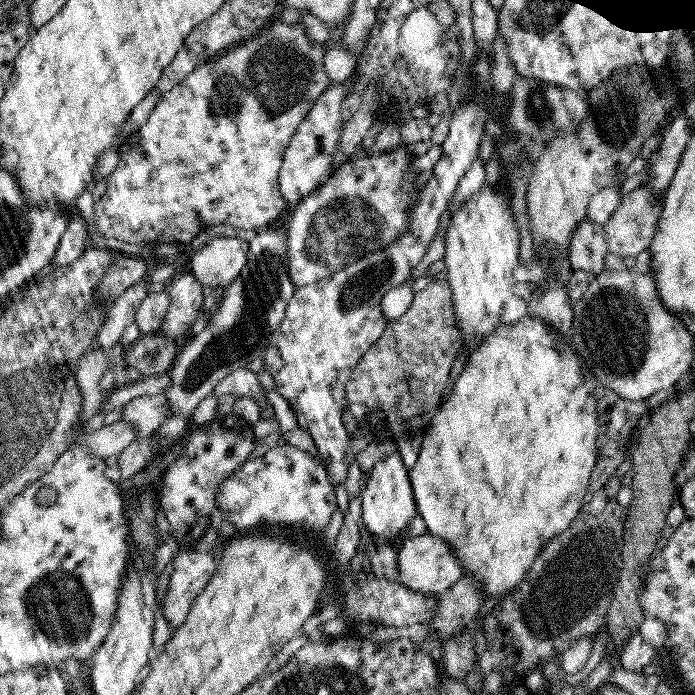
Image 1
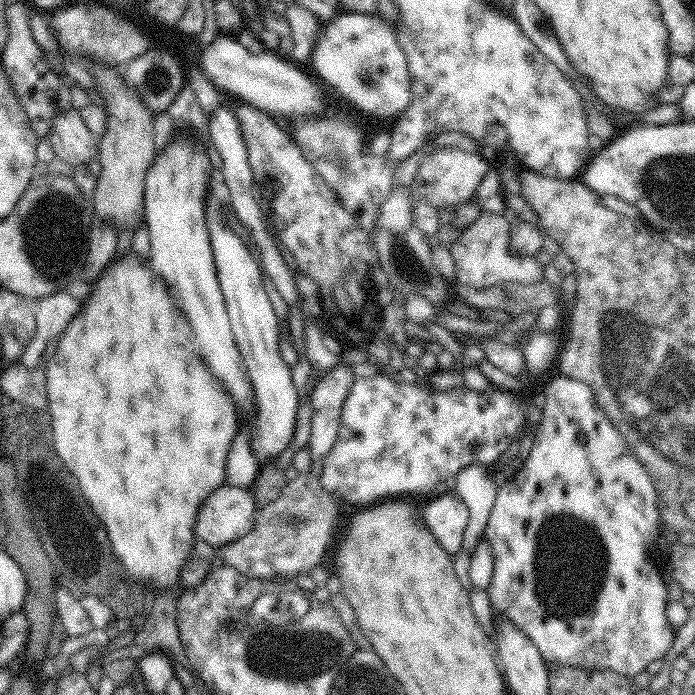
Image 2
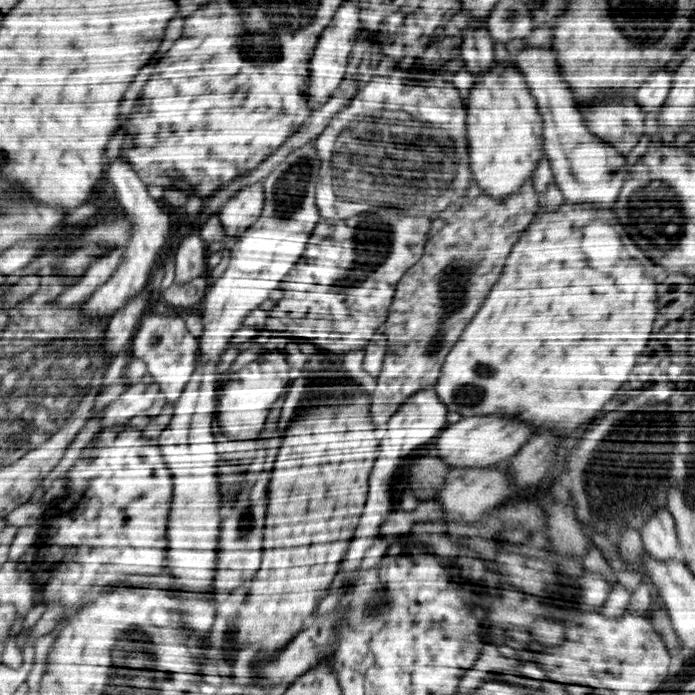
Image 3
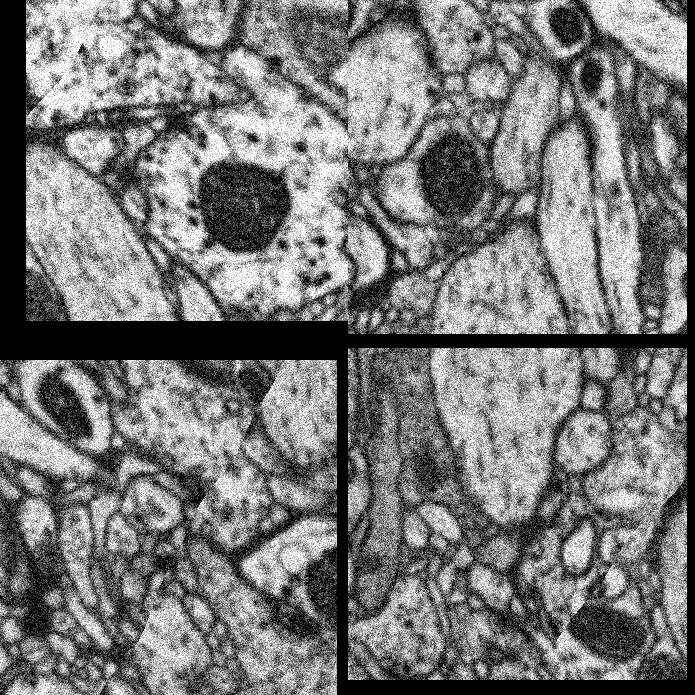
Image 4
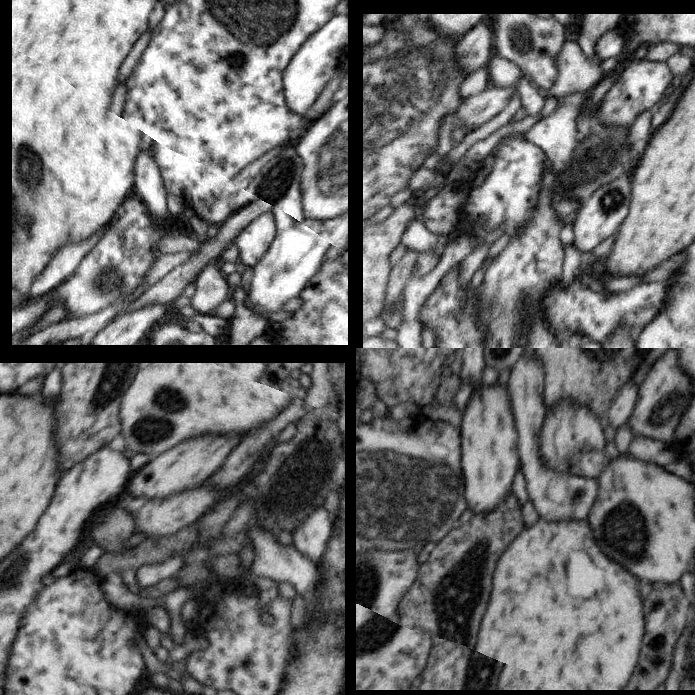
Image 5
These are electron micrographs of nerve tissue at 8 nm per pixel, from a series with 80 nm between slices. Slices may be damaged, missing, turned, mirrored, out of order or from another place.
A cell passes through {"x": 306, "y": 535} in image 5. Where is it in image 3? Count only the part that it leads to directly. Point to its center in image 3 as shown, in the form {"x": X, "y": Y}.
{"x": 659, "y": 538}

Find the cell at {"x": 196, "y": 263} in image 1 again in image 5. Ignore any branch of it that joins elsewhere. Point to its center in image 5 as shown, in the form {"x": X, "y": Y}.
{"x": 254, "y": 241}

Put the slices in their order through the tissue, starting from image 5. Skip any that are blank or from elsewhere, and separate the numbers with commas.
5, 3, 1, 2, 4

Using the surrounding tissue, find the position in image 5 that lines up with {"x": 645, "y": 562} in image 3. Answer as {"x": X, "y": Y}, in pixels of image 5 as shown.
{"x": 294, "y": 570}

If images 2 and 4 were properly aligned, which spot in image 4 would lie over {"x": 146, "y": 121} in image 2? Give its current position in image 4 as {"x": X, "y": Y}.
{"x": 558, "y": 62}

